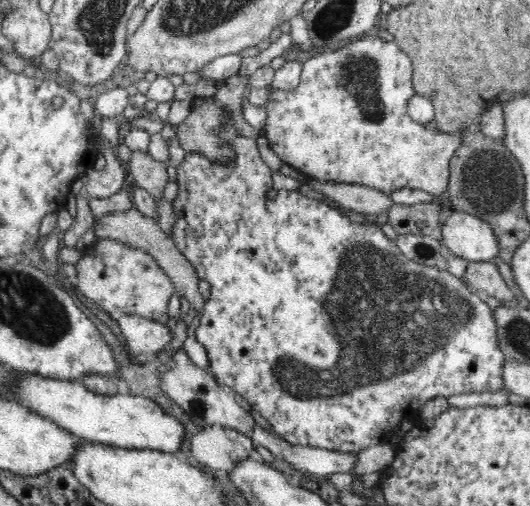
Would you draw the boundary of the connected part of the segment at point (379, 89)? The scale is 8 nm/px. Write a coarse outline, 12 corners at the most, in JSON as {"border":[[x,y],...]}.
{"border":[[371,32],[268,88],[269,147],[306,178],[444,194],[460,135],[406,105]]}

